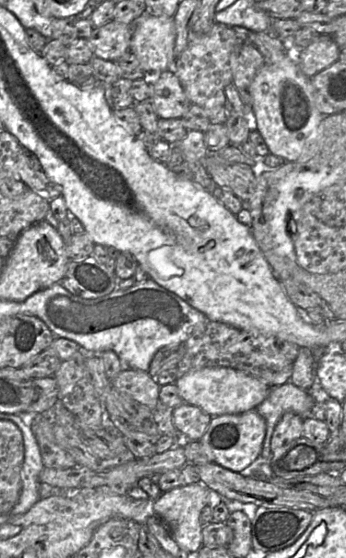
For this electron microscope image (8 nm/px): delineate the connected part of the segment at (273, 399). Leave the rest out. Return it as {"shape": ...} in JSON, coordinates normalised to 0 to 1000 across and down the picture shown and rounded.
{"shape":[[[838,683],[783,695],[769,715],[740,731],[769,756],[769,780],[754,810],[763,832],[780,832],[786,778],[818,742],[847,738],[876,751],[902,749],[899,737],[908,722],[902,710]]]}

